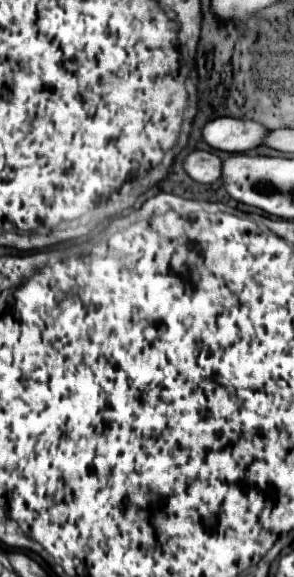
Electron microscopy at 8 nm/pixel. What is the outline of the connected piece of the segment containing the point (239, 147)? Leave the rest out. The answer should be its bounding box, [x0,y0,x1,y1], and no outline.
[202,118,268,152]

